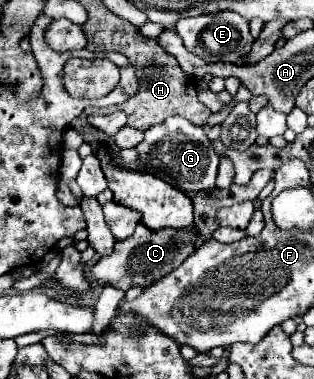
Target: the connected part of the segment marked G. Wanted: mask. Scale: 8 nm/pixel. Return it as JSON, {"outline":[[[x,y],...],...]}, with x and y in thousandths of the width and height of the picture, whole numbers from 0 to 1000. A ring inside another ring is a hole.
{"outline":[[[541,306],[529,322],[459,348],[459,369],[433,385],[439,427],[459,454],[529,475],[573,507],[637,507],[682,496],[694,454],[694,412],[675,401],[669,369],[637,332],[605,327],[586,306]]]}

